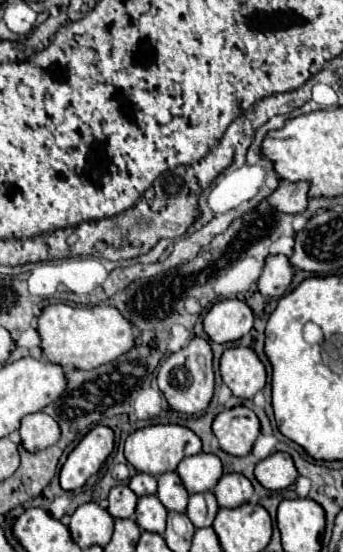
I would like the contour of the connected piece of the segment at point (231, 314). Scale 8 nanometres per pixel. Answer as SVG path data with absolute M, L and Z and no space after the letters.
M217 301L203 319L205 331L215 343L231 343L247 335L253 327L253 311L245 301Z

